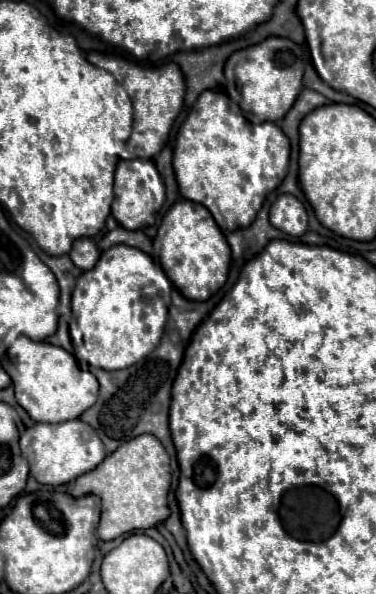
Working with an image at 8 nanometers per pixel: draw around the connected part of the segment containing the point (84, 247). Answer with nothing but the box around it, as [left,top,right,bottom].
[71,239,101,271]

